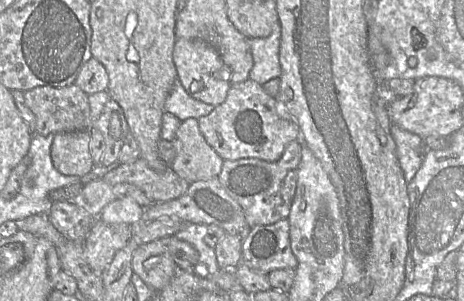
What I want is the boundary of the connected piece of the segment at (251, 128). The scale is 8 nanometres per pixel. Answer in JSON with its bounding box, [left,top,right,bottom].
[197,79,301,162]

